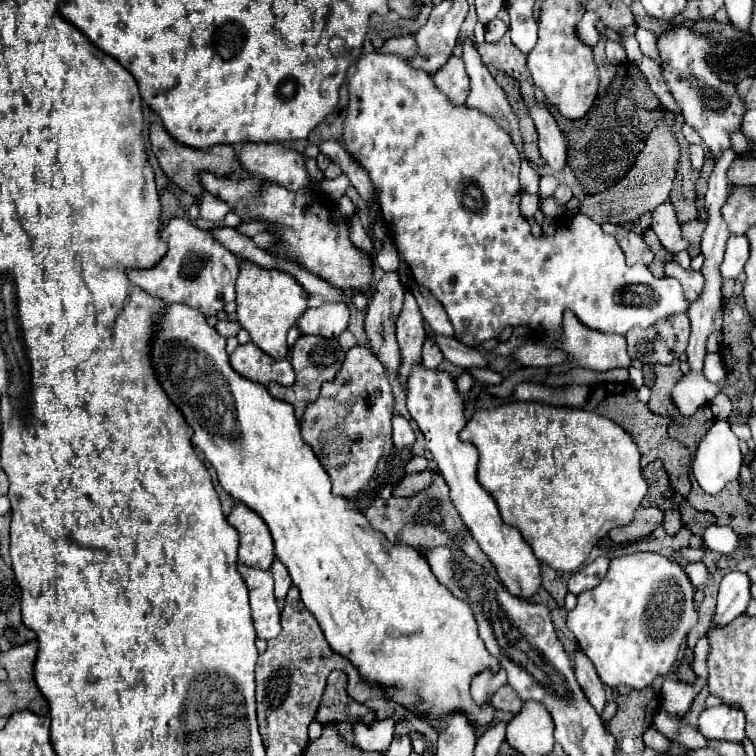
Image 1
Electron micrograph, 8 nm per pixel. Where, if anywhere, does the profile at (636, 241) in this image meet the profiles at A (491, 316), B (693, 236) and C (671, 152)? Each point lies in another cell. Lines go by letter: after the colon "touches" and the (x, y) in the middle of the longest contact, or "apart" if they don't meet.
A: touches (621, 248)
B: apart
C: touches (614, 224)

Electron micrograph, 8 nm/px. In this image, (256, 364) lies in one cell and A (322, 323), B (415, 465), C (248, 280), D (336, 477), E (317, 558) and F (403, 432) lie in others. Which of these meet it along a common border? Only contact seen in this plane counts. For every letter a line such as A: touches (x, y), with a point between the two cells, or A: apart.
A: apart
B: apart
C: touches (267, 354)
D: apart
E: touches (243, 376)
F: apart

